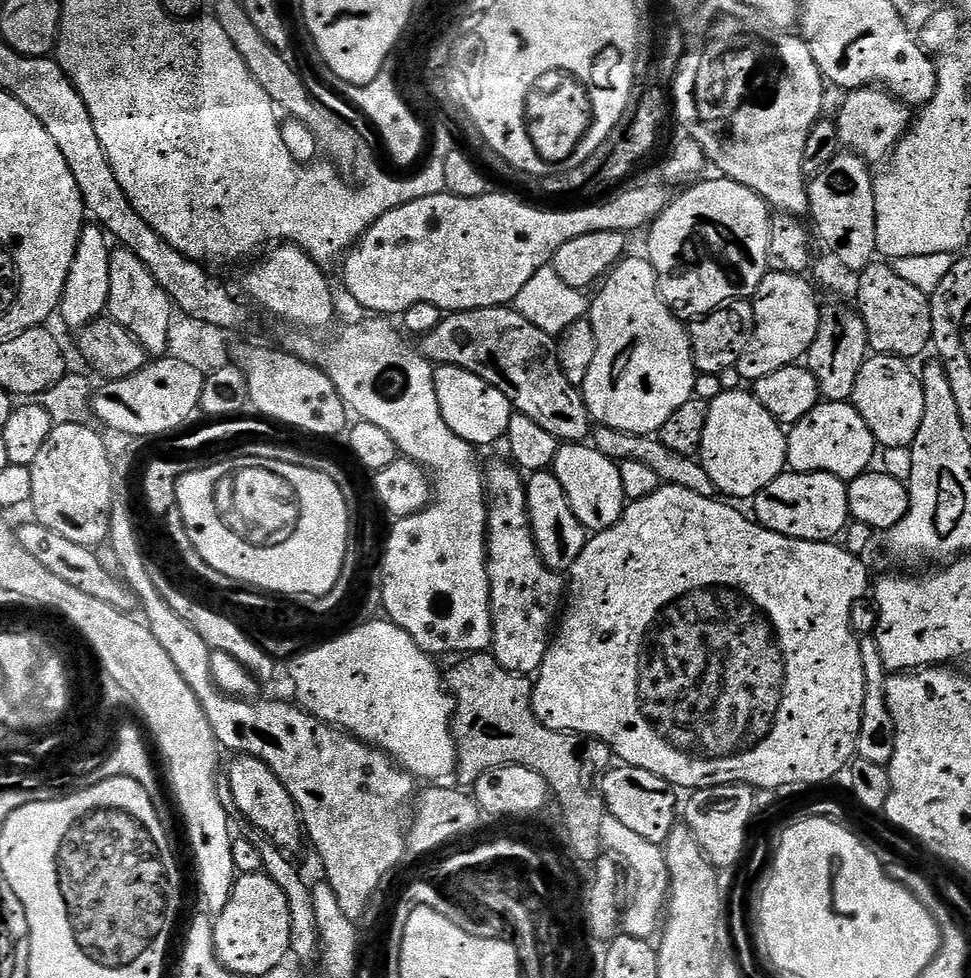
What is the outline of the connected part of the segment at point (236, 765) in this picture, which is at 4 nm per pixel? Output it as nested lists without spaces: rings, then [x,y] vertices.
[[[237,755],[236,760],[228,768],[228,792],[236,803],[236,808],[273,844],[281,849],[288,850],[288,847],[298,836],[298,817],[296,807],[290,798],[290,794],[278,782],[276,775],[260,760],[252,756]]]

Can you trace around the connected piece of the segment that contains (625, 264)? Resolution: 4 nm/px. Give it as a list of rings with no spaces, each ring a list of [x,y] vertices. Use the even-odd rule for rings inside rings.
[[[625,255],[616,267],[607,273],[606,279],[599,285],[600,293],[597,294],[596,300],[594,296],[590,304],[594,362],[590,362],[590,370],[582,385],[584,407],[597,425],[629,432],[631,435],[649,437],[659,433],[666,418],[670,418],[670,414],[674,414],[678,406],[686,406],[686,402],[693,399],[698,375],[688,329],[683,323],[680,325],[675,314],[664,305],[656,283],[656,271],[646,258],[630,258]]]

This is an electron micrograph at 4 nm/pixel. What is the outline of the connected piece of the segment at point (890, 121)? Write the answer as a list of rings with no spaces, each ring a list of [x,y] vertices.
[[[876,86],[858,88],[845,96],[848,97],[845,98],[840,113],[834,116],[839,147],[851,152],[853,156],[859,156],[872,166],[879,160],[887,161],[893,148],[900,143],[910,127],[909,105]]]

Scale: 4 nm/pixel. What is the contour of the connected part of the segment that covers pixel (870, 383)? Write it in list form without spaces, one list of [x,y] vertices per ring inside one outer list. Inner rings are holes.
[[[872,354],[858,370],[850,403],[862,416],[862,422],[870,428],[870,434],[876,439],[881,449],[907,448],[922,426],[924,409],[924,391],[920,377],[908,369],[909,361],[899,356]]]

